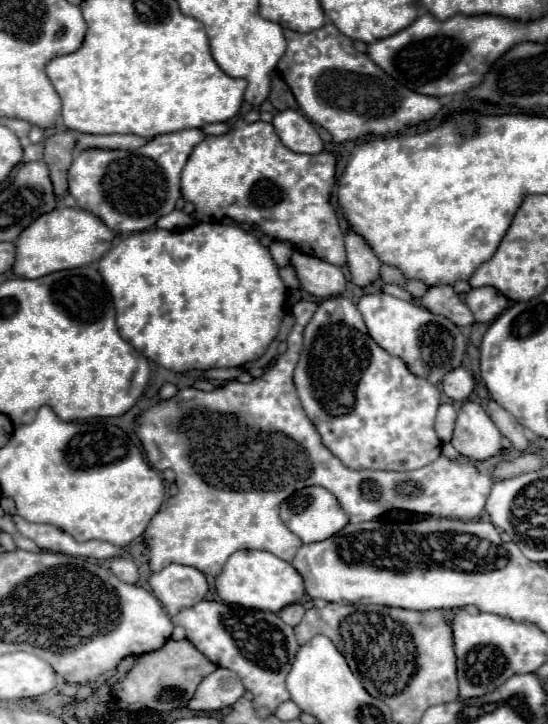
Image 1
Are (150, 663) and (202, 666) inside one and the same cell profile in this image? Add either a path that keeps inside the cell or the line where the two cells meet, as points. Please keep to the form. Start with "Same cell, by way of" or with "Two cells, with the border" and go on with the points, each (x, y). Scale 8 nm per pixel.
Same cell, by way of (178, 662)

